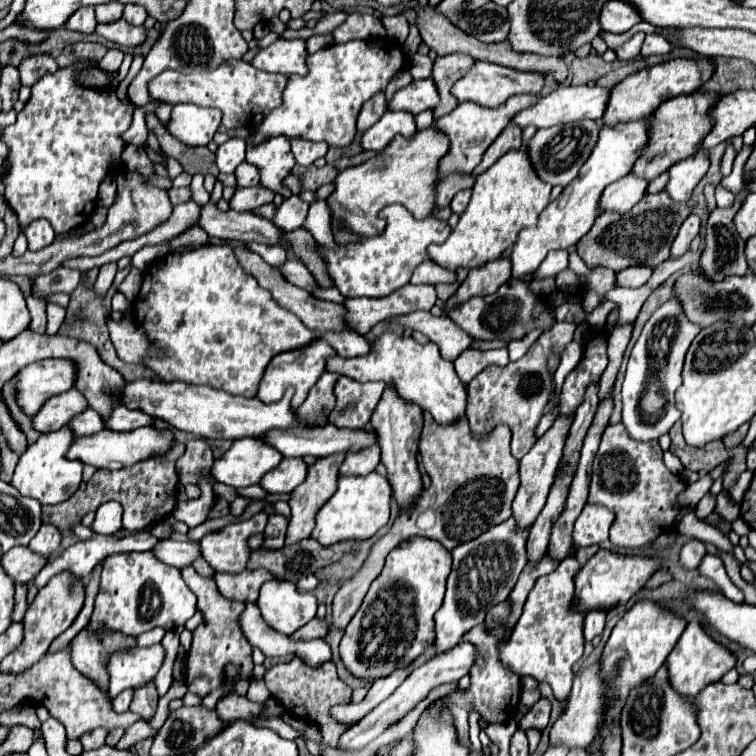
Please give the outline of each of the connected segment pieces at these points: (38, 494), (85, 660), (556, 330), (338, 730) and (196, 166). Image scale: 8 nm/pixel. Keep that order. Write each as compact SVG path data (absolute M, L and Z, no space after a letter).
M68 426L60 428L52 434L40 434L40 438L20 456L20 462L14 470L12 486L20 490L22 496L36 498L42 506L46 504L60 504L68 500L82 482L82 462L68 460L64 454L68 452L68 446L72 444L74 434L68 430Z
M82 630L72 640L72 662L86 678L96 682L100 690L108 690L108 658L118 650L134 648L134 638L124 638L122 634L100 634L100 638L88 638L88 630Z
M556 322L550 330L546 330L528 350L524 358L518 362L510 362L508 366L488 366L482 370L474 380L468 384L468 406L466 406L466 418L470 422L470 428L476 436L484 436L492 430L492 426L504 422L512 430L512 456L522 458L528 454L528 450L534 446L536 436L534 428L538 420L542 418L542 412L548 404L550 396L550 384L552 376L546 370L548 356L552 352L562 354L564 346L573 340L576 325L569 322Z
M292 658L290 662L280 662L280 664L272 666L270 670L266 670L264 682L266 682L272 698L276 698L280 704L284 704L284 708L290 714L314 724L320 730L322 744L326 744L330 748L340 748L340 736L350 728L350 724L340 724L338 720L334 720L330 714L330 708L336 704L352 702L352 688L346 686L336 676L334 662L326 662L324 666L312 670L312 668L306 668L304 662L300 662L298 658Z
M146 114L146 124L150 130L154 130L164 154L170 158L176 158L182 164L184 172L188 172L192 176L194 174L206 176L210 172L212 176L218 176L214 154L208 148L186 148L184 144L180 144L176 138L172 138L168 134L164 124L154 114Z

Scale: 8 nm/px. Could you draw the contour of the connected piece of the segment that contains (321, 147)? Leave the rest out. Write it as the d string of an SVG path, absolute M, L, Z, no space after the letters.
M292 140L292 154L296 158L296 162L300 166L310 166L314 164L314 160L326 156L326 150L328 150L328 144L324 142L304 142L304 140Z

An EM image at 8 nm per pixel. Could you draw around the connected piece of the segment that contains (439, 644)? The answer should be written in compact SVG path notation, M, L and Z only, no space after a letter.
M508 518L506 522L480 534L478 538L464 542L456 546L456 550L452 550L452 572L446 580L444 604L434 618L436 654L452 650L468 630L484 622L486 610L508 600L520 572L526 566L526 540L528 528L522 530L516 526L514 518Z

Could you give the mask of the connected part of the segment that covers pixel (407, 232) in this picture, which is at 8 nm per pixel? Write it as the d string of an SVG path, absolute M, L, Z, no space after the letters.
M394 204L386 206L380 212L380 218L386 220L386 228L378 236L360 238L360 242L336 248L326 248L318 244L318 252L326 262L328 276L344 298L354 298L354 296L384 298L394 290L406 286L410 282L414 268L424 260L428 260L426 248L430 244L442 244L450 234L448 222L438 220L434 216L416 220L412 218L412 214L408 214L404 206L394 206Z

